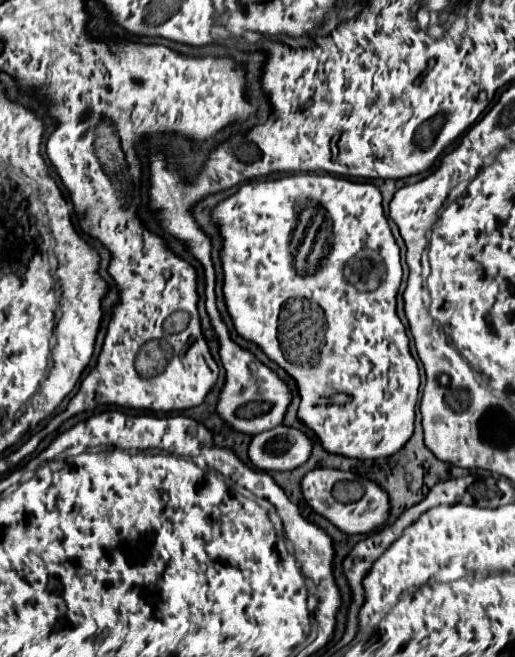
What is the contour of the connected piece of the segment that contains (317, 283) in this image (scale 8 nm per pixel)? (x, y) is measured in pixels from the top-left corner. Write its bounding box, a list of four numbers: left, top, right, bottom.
[212,173,420,460]

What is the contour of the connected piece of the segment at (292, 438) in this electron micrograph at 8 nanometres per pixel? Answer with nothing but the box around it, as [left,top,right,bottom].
[248,424,312,472]

